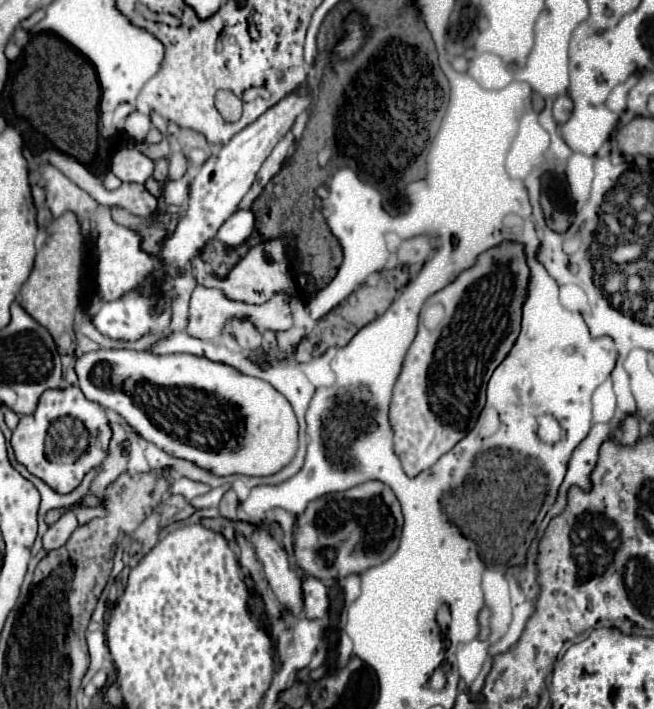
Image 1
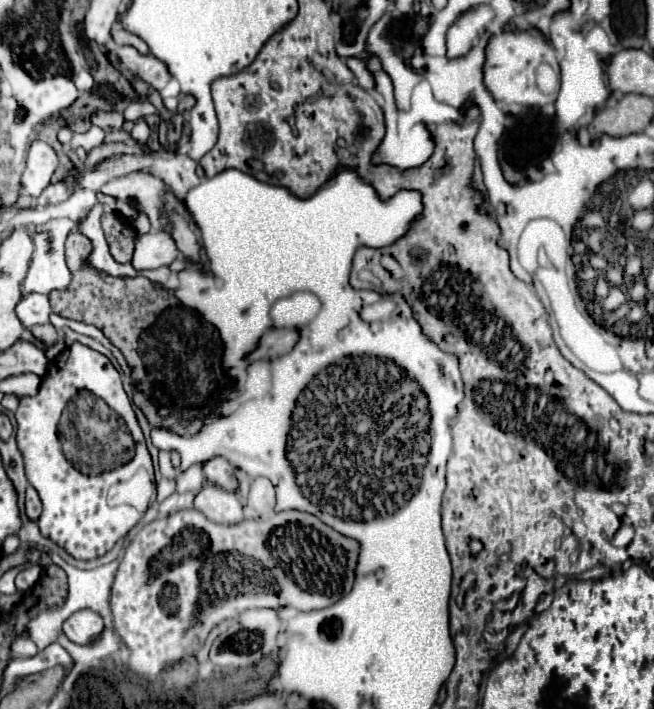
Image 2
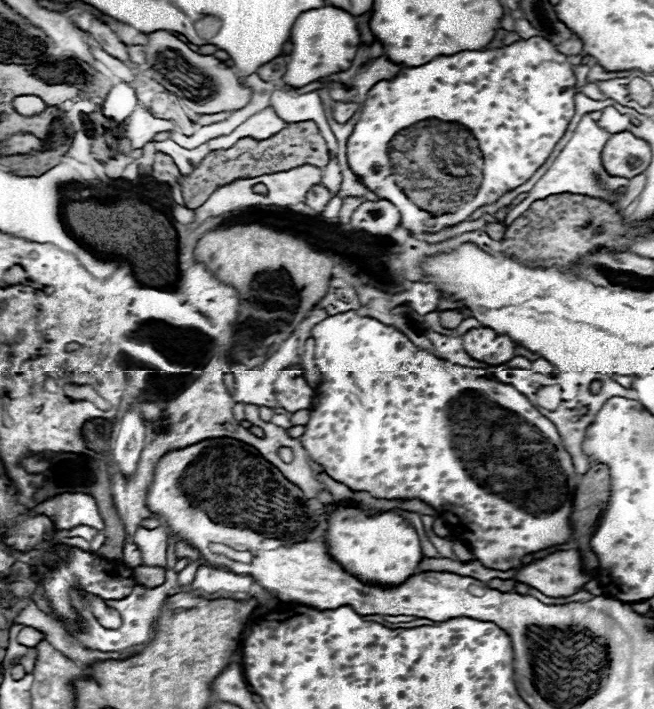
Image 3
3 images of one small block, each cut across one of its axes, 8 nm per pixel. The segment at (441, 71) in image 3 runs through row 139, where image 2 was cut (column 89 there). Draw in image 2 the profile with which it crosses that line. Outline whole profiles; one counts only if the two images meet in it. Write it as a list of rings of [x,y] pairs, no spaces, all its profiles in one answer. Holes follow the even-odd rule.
[[[72,342],[48,364],[38,394],[20,400],[20,406],[16,410],[16,422],[18,422],[16,440],[24,456],[26,476],[28,482],[36,488],[44,506],[42,516],[38,520],[42,536],[50,538],[54,544],[64,548],[76,560],[92,560],[104,556],[142,518],[140,512],[120,512],[120,508],[110,506],[128,504],[144,513],[157,495],[152,458],[142,428],[136,420],[134,406],[122,386],[120,372],[112,366],[112,362],[104,354],[90,350],[80,342]],[[80,390],[94,390],[98,398],[106,398],[106,402],[110,402],[110,406],[114,406],[114,410],[122,414],[126,426],[130,426],[130,434],[134,434],[134,442],[138,442],[138,454],[134,456],[134,462],[128,462],[126,466],[120,466],[110,474],[86,478],[86,474],[78,474],[78,470],[74,470],[74,466],[70,466],[66,458],[62,458],[57,426],[66,402],[70,402]],[[138,469],[138,477],[132,477]],[[118,478],[131,479],[127,481],[127,486],[123,484],[112,486],[114,482],[118,482]],[[106,494],[109,506],[106,504]]]

